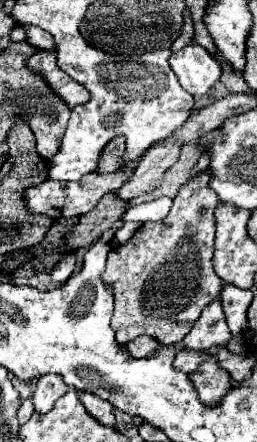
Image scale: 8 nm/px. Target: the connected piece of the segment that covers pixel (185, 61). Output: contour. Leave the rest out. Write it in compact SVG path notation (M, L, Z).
M190 43L184 49L172 53L170 67L176 73L180 85L194 97L208 95L222 73L218 61L198 43Z

